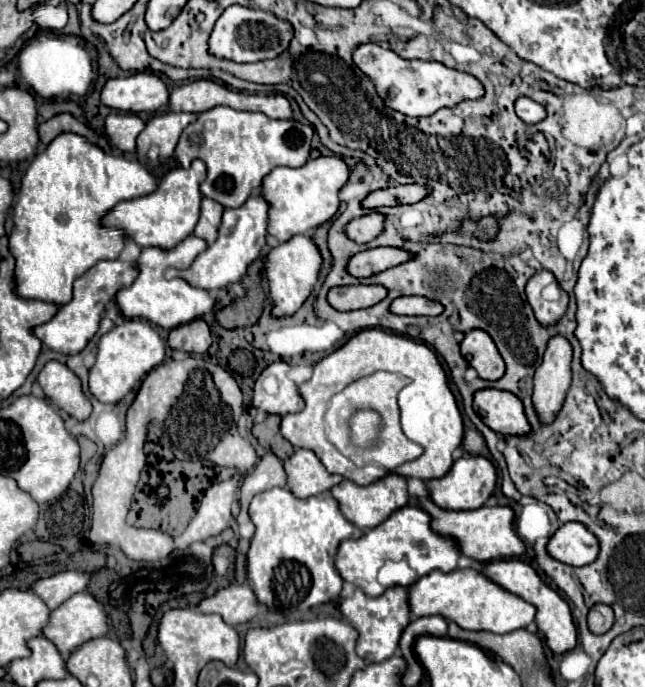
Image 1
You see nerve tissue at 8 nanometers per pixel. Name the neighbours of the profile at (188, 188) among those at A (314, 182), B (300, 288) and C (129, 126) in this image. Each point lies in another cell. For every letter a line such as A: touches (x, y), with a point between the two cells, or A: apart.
A: apart
B: apart
C: apart

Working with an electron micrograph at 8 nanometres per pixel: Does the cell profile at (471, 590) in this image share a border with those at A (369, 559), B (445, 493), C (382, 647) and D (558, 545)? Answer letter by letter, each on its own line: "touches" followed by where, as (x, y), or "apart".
A: touches (440, 571)
B: apart
C: touches (407, 603)
D: apart

